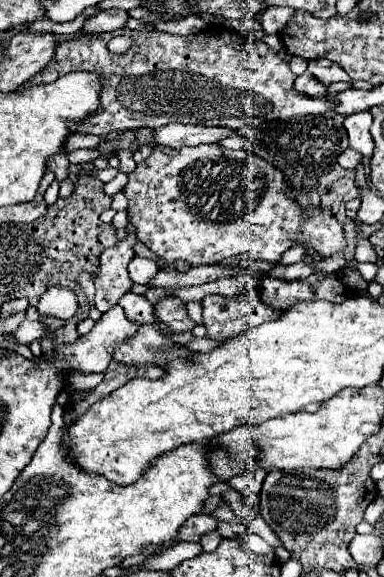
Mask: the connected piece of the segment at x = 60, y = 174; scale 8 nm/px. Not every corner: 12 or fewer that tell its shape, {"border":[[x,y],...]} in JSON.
{"border":[[65,154],[49,158],[49,170],[59,182],[67,178]]}

